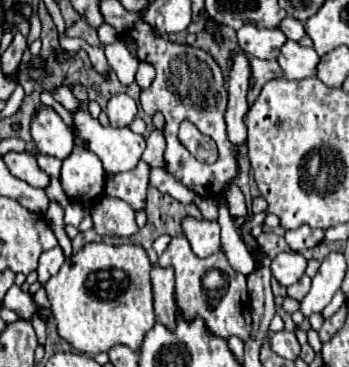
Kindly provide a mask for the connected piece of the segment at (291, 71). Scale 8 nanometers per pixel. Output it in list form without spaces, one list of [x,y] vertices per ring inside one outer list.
[[[288,40],[278,54],[278,64],[288,80],[302,80],[316,74],[318,54],[314,48],[304,48],[298,42]]]

